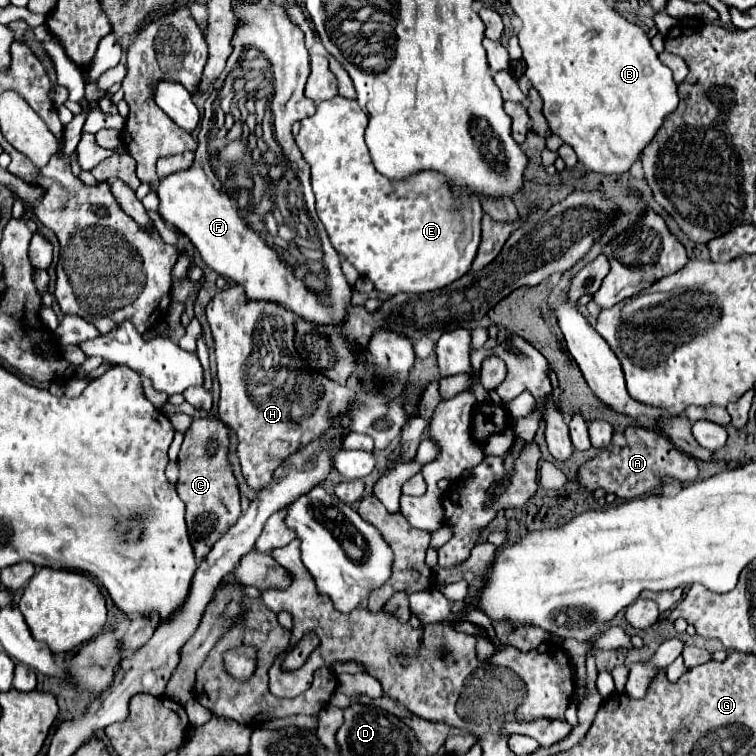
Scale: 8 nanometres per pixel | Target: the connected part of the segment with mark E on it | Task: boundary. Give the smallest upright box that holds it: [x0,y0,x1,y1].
[295,96,483,296]

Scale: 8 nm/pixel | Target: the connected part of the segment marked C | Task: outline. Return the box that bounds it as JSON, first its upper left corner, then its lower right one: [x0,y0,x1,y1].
[175,416,241,562]

